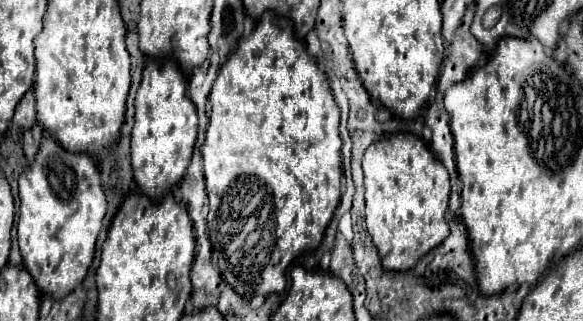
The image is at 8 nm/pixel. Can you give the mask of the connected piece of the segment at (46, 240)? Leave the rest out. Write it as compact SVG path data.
M45 133L35 163L19 177L19 199L17 239L23 267L35 277L41 293L63 299L83 283L107 211L97 163L89 155L67 153Z

